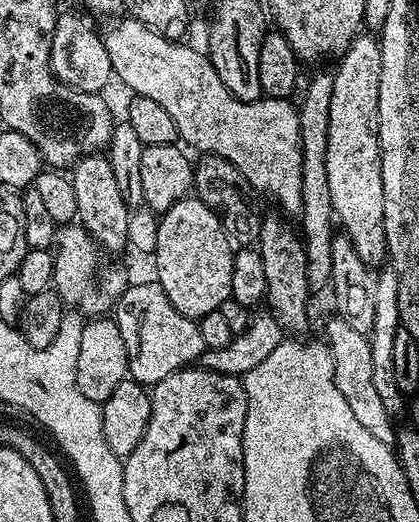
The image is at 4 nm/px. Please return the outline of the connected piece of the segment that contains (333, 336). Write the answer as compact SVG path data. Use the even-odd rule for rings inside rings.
M334 315L331 318L326 325L324 339L331 349L331 360L334 361L334 383L344 396L346 405L353 410L357 422L369 430L378 441L393 446L396 442L397 428L392 425L393 418L386 413L382 397L375 388L371 366L371 340L366 335L355 332L340 316Z

